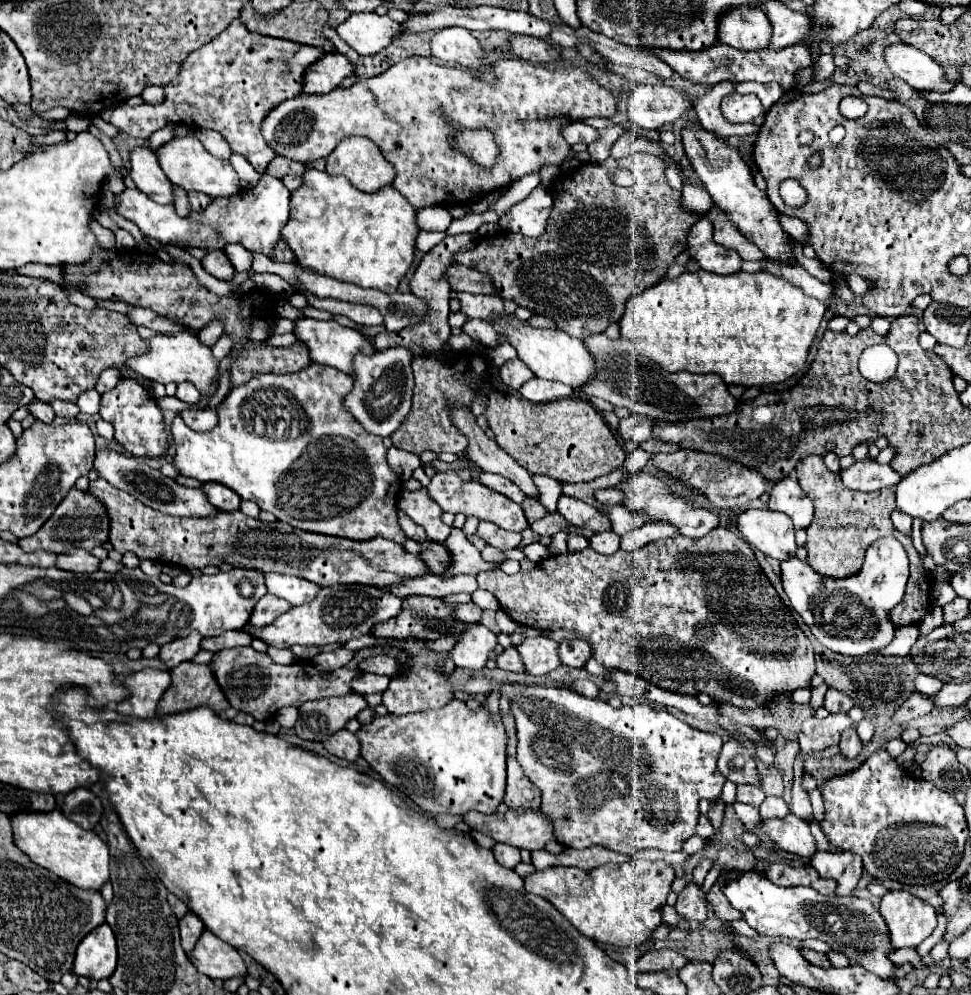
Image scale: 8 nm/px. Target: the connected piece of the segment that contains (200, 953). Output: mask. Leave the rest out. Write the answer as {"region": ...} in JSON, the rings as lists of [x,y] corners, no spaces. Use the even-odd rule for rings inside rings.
{"region":[[[205,931],[201,935],[189,959],[203,975],[211,979],[231,979],[247,975],[247,965],[239,951],[215,937],[211,931]]]}

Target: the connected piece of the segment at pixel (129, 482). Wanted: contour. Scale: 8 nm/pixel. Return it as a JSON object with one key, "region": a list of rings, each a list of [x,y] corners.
{"region":[[[99,449],[97,455],[95,455],[95,469],[99,471],[99,475],[103,479],[111,481],[111,485],[115,485],[121,491],[131,493],[141,503],[145,503],[147,507],[157,509],[161,513],[179,515],[179,517],[209,517],[209,515],[219,513],[219,509],[215,509],[207,501],[207,495],[201,489],[183,487],[175,479],[165,477],[159,469],[153,469],[153,467],[145,465],[145,461],[141,461],[141,459],[127,457],[123,453],[115,453],[115,451],[109,451],[109,449]]]}

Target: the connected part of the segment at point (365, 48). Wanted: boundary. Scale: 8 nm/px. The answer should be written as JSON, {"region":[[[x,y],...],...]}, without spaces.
{"region":[[[375,11],[351,13],[349,19],[337,25],[337,35],[359,55],[375,55],[399,37],[399,23]]]}

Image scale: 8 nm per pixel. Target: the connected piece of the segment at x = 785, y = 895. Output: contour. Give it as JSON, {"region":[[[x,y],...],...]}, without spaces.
{"region":[[[741,871],[723,883],[729,903],[743,913],[743,919],[759,933],[781,939],[821,939],[841,951],[851,963],[867,971],[893,979],[895,967],[887,959],[891,951],[889,929],[871,901],[859,897],[825,897],[809,887],[779,887],[755,871]]]}

